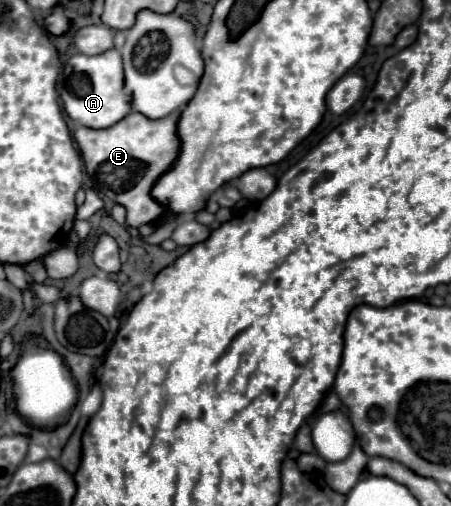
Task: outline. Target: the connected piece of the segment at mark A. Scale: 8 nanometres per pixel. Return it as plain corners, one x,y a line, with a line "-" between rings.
117,49
93,57
73,55
63,73
67,77
67,85
61,89
63,109
75,123
89,129
107,129
131,111
131,93
125,89
123,61

